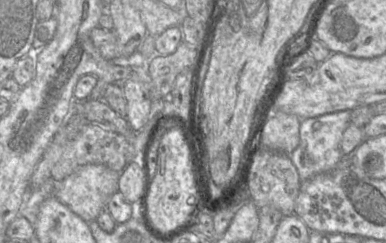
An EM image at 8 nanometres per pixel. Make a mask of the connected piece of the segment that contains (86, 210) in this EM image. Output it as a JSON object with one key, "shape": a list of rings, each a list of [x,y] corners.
{"shape":[[[87,164],[57,183],[54,196],[73,213],[90,223],[97,220],[98,216],[106,210],[110,198],[118,192],[120,174],[103,164]]]}

